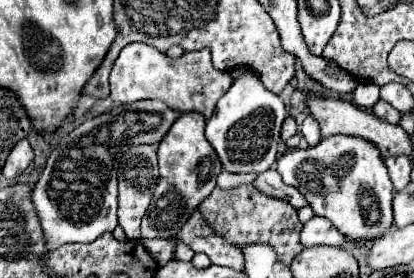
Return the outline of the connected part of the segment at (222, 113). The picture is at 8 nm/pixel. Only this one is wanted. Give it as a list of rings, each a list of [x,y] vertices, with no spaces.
[[[254,73],[240,75],[230,91],[220,97],[214,115],[206,121],[206,139],[220,159],[228,159],[230,173],[262,173],[276,163],[276,147],[280,143],[280,127],[286,119],[284,101],[266,91]]]

